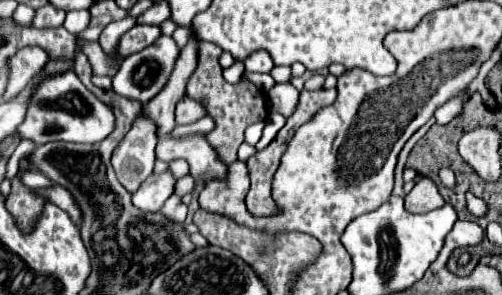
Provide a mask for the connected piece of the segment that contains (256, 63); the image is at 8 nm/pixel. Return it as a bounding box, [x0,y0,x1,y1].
[245,51,273,73]

